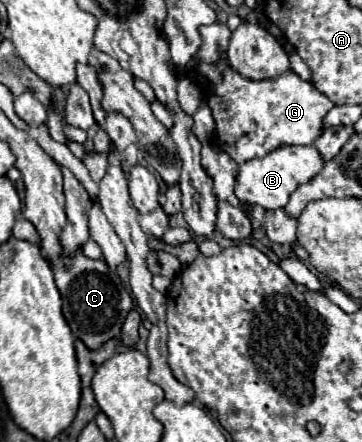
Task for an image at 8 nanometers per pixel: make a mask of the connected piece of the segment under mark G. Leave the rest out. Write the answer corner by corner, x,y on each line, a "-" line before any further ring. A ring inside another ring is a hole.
232,67
222,73
220,85
210,85
208,105
216,121
216,137
222,151
236,163
246,163
282,145
310,145
322,133
322,115
334,107
312,83
302,81
294,71
278,79
250,81
240,77

